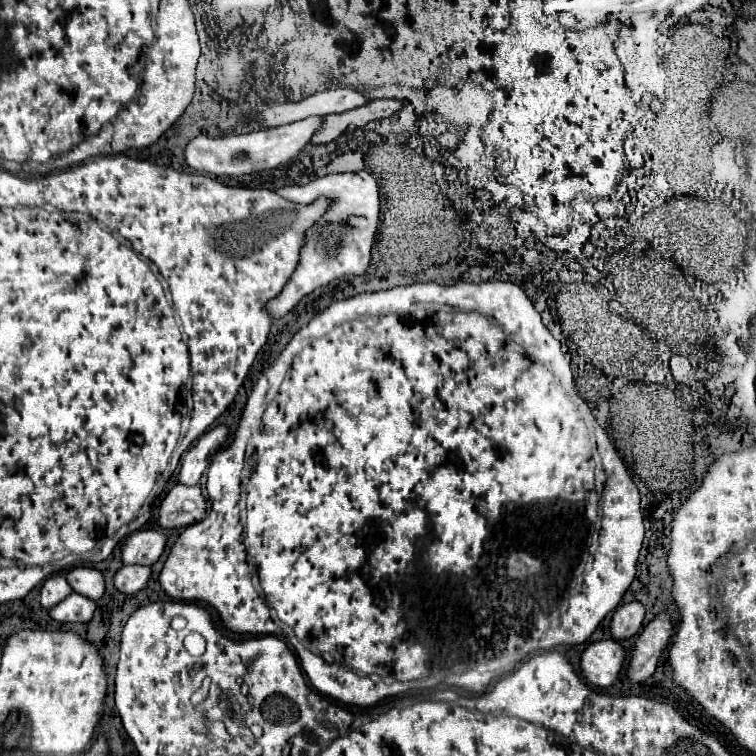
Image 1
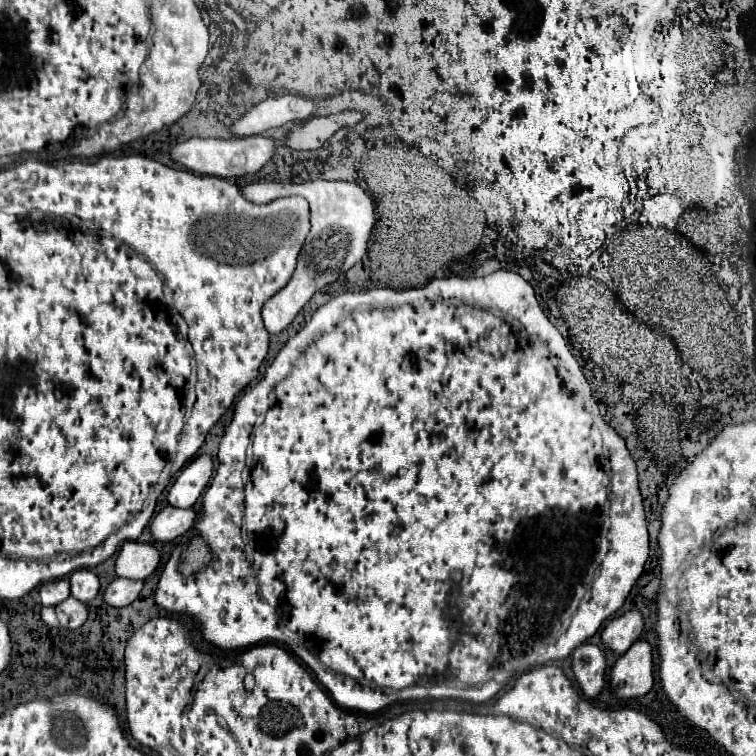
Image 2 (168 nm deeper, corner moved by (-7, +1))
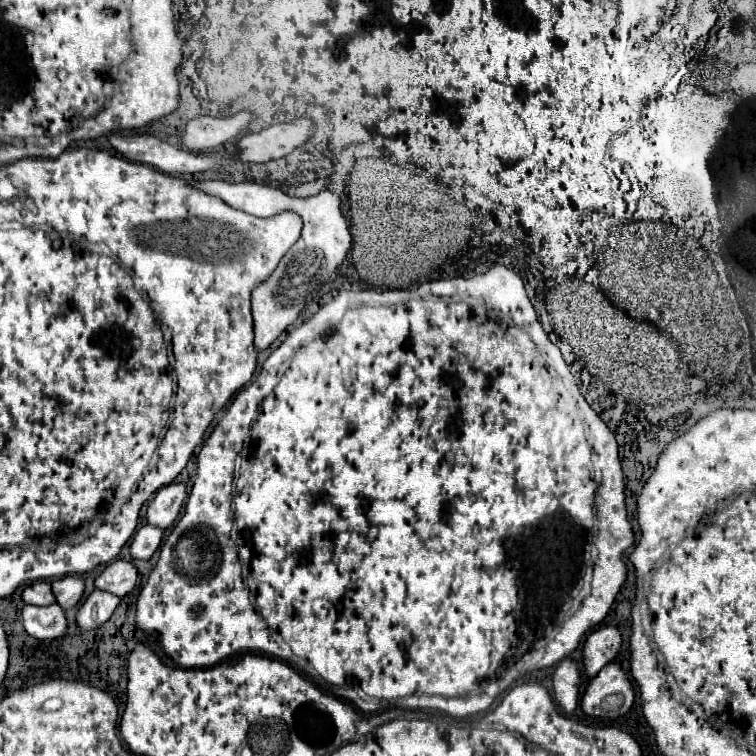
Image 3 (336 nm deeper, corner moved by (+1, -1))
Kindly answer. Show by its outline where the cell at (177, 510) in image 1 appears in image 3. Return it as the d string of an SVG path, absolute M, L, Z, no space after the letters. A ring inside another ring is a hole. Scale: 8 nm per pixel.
M144 524L136 536L134 536L134 542L130 546L130 552L132 552L132 558L140 558L140 560L148 560L156 548L160 546L164 538L164 528L158 528L158 526L150 526L150 524Z

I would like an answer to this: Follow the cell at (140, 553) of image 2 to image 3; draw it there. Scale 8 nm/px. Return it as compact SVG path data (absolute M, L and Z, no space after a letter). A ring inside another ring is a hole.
M114 560L102 570L94 584L98 590L106 590L122 598L136 586L136 578L138 568L132 564L132 560Z

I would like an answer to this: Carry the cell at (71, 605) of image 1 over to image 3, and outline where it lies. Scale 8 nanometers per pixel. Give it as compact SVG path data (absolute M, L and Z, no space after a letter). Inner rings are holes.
M50 604L44 608L24 606L22 620L24 620L26 632L34 638L40 638L40 640L58 638L68 628L68 620L66 620L66 614L60 604Z

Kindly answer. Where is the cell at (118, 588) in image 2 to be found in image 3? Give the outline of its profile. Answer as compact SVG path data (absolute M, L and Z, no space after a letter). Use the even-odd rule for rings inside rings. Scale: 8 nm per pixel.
M94 590L86 602L80 606L78 614L76 614L76 622L80 624L80 628L90 630L90 628L98 628L100 624L104 624L114 610L120 604L120 596L104 592L104 590Z

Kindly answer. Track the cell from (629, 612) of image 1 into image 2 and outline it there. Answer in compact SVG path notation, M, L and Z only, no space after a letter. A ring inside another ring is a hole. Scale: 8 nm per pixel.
M630 610L618 618L612 618L602 630L602 642L614 654L624 654L642 634L644 622L638 610Z

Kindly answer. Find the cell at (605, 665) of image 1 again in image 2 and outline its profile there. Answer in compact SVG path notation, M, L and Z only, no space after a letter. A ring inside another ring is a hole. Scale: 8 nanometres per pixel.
M582 644L572 654L572 672L582 694L592 700L604 688L606 658L602 648L594 644Z

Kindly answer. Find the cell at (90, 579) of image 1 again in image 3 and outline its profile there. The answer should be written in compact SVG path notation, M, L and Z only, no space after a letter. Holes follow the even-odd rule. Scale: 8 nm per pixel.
M66 576L66 578L54 580L52 592L56 596L56 602L60 602L64 610L70 610L84 596L84 580L80 576Z

